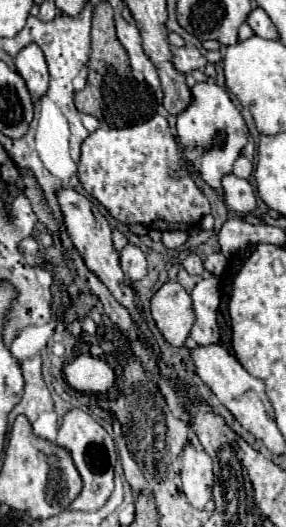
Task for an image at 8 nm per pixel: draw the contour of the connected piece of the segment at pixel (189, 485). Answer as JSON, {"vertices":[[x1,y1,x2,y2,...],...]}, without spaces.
{"vertices":[[188,444,182,454,182,492,188,498,188,502,204,510,206,502,212,500,212,458,206,454,204,448,196,448,194,444]]}

